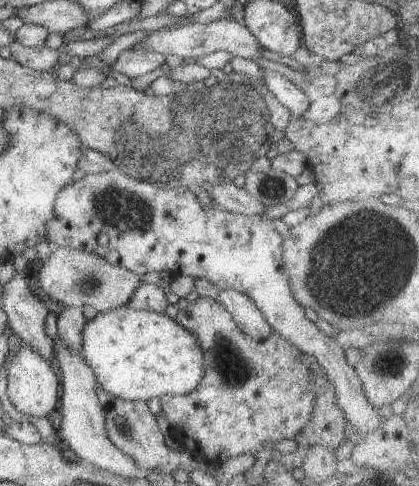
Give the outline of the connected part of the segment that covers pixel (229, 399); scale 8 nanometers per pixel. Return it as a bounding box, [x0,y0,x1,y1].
[160,298,314,465]

